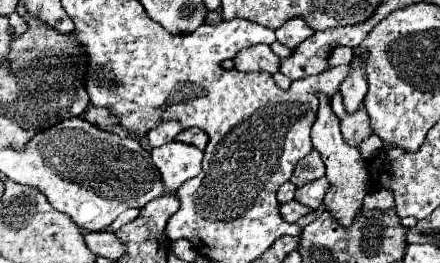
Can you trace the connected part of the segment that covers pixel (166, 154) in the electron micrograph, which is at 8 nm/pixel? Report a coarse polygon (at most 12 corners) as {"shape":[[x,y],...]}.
{"shape":[[173,141],[151,151],[165,195],[201,173],[203,151]]}

